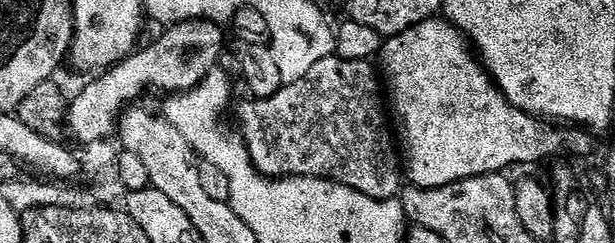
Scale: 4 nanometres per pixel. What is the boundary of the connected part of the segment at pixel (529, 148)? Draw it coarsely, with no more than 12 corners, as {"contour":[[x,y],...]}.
{"contour":[[445,19],[383,44],[411,186],[586,157]]}

